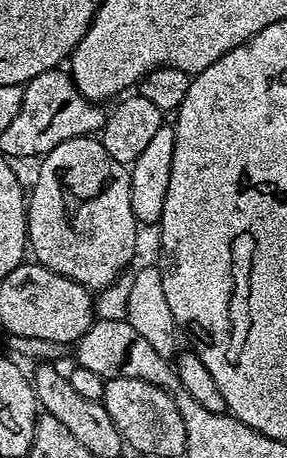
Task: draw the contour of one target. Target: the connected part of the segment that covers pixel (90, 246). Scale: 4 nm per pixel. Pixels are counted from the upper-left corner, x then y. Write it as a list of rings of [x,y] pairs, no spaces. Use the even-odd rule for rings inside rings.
[[[76,135],[74,139],[63,141],[51,149],[40,160],[37,180],[33,191],[27,195],[29,212],[28,246],[36,262],[63,277],[71,277],[90,289],[100,289],[111,285],[120,275],[130,270],[133,250],[137,247],[137,229],[139,222],[131,209],[130,168],[115,161],[111,153],[101,144],[100,138]]]

